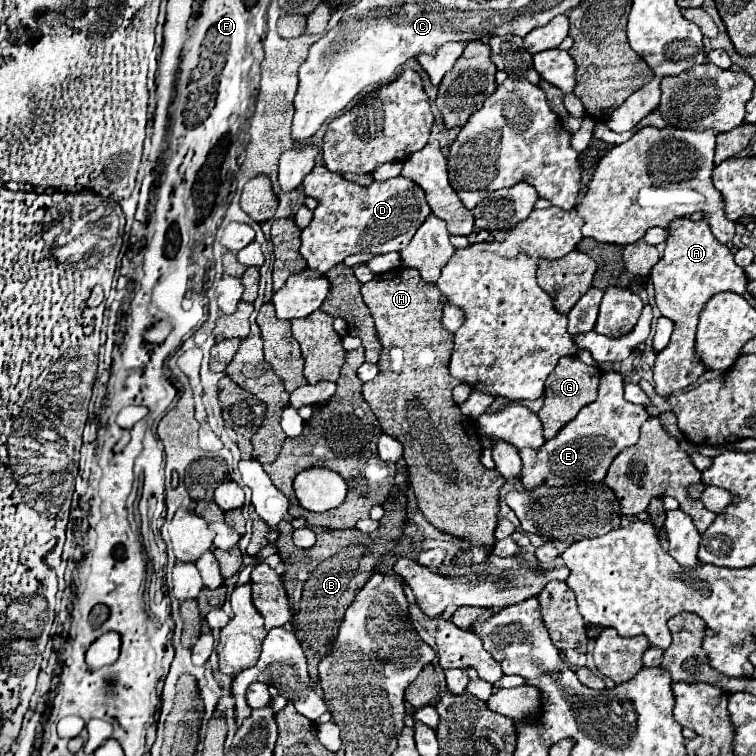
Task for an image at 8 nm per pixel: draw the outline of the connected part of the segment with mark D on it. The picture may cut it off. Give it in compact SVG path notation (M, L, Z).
M316 164L304 178L302 188L306 196L320 200L320 204L314 210L310 226L302 230L300 254L308 262L308 268L318 270L320 274L326 274L350 254L402 252L430 214L424 190L404 176L360 186L358 182L348 182L340 174L326 170L326 166Z

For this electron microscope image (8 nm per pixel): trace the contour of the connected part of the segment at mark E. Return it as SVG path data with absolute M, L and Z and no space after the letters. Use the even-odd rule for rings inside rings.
M606 372L600 380L598 398L584 406L578 416L556 434L556 438L546 440L538 450L522 448L522 474L520 482L526 488L536 488L540 484L568 486L578 482L602 482L612 460L620 450L634 446L640 436L640 426L648 420L648 412L624 398L624 378L618 372Z

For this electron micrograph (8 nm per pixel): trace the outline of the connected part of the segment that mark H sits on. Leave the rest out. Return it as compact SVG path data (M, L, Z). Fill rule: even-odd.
M398 268L394 272L386 272L384 276L376 276L374 280L362 286L362 298L376 322L378 340L382 344L382 354L378 360L378 376L362 386L362 396L368 402L370 410L378 418L382 430L402 442L404 446L404 462L408 466L408 482L416 494L418 508L426 516L430 524L436 528L450 532L456 538L464 538L472 542L470 550L458 554L458 566L472 566L486 562L496 538L496 512L498 512L498 492L506 482L502 474L494 470L486 470L480 464L482 446L478 442L476 424L460 412L460 406L452 400L452 388L460 382L450 376L448 364L452 356L454 334L446 332L442 326L442 300L440 290L434 284L422 282L418 270L414 268Z

